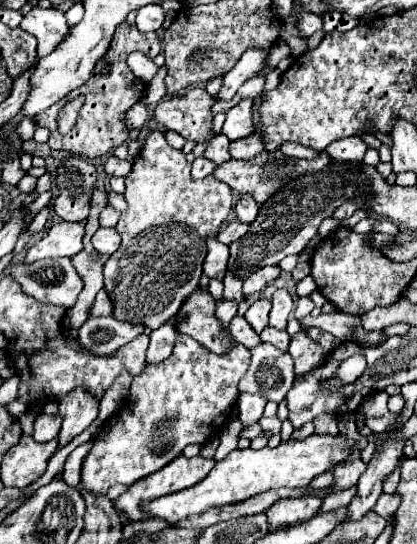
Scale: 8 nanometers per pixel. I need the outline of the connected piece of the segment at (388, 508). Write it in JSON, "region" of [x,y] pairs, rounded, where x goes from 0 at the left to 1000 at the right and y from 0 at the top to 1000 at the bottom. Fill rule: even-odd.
{"region":[[[918,906],[918,910],[904,917],[894,939],[899,939],[904,947],[933,954],[933,950],[952,939],[952,932],[957,932],[957,910],[928,910],[928,906]]]}

